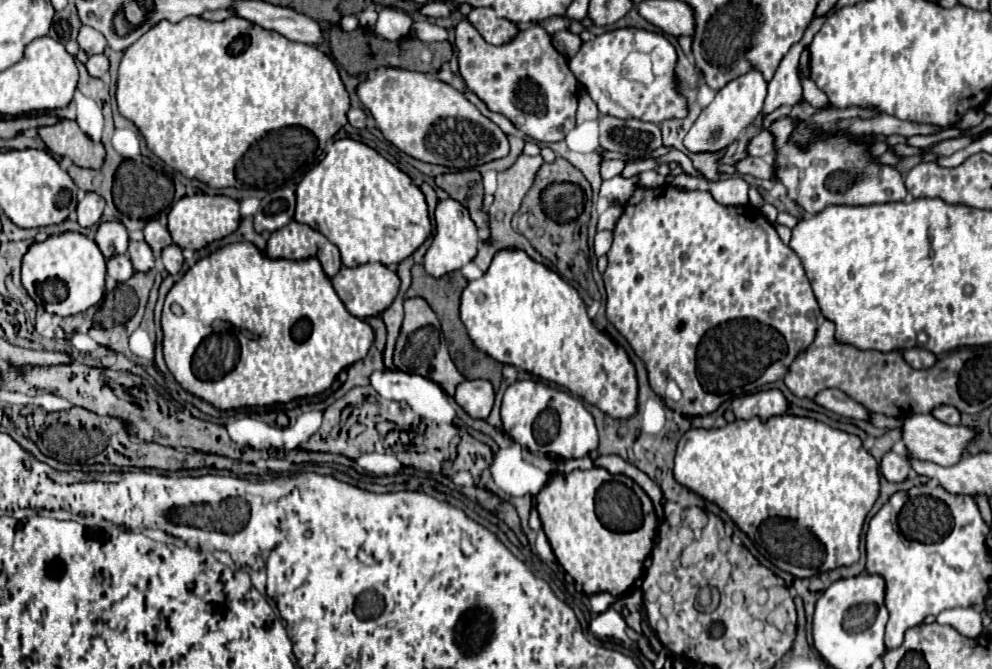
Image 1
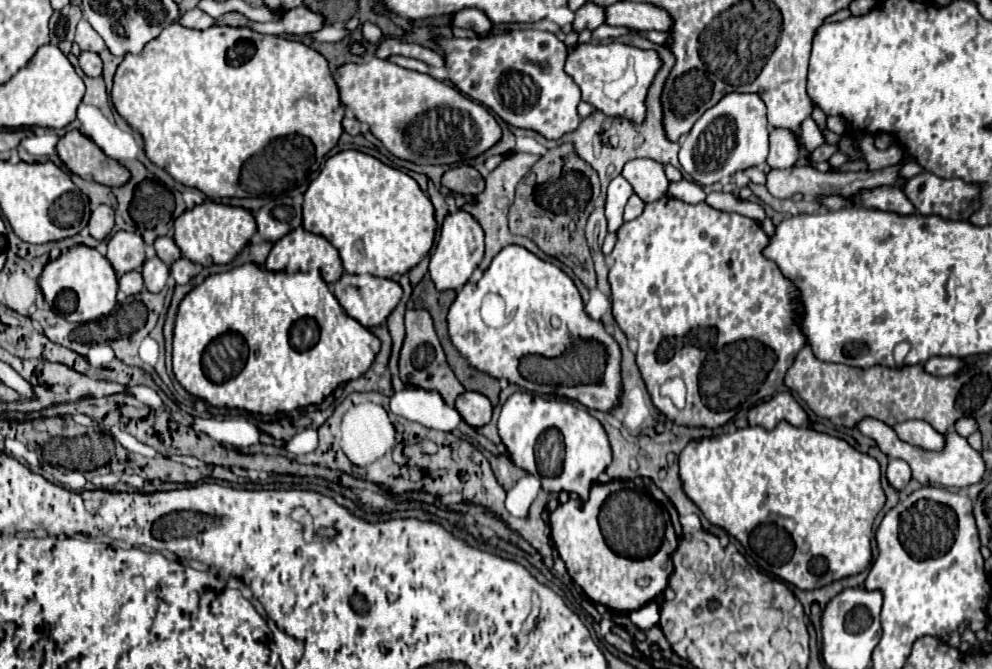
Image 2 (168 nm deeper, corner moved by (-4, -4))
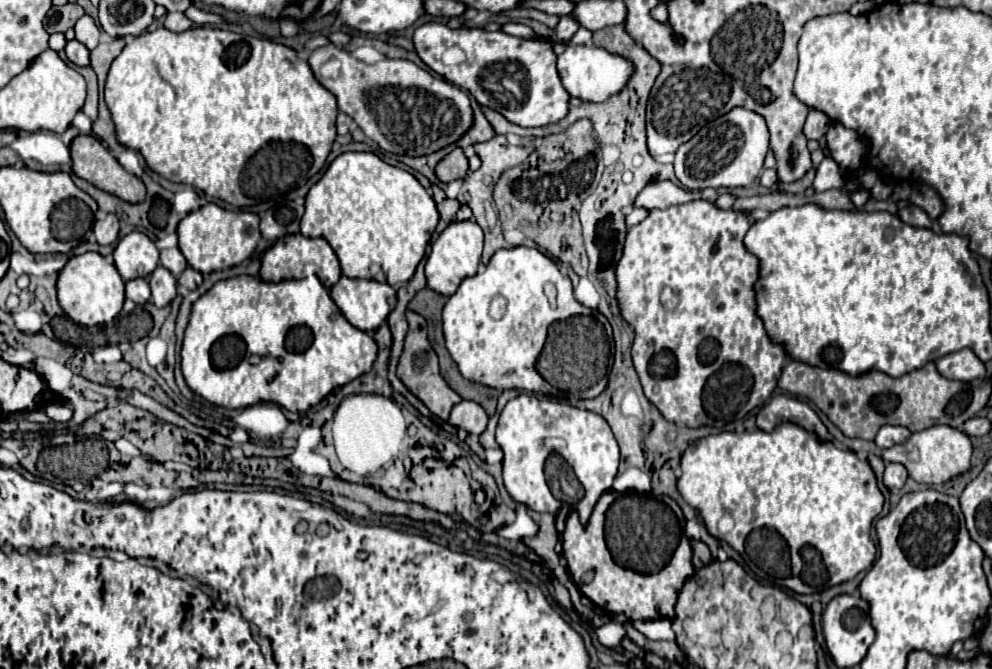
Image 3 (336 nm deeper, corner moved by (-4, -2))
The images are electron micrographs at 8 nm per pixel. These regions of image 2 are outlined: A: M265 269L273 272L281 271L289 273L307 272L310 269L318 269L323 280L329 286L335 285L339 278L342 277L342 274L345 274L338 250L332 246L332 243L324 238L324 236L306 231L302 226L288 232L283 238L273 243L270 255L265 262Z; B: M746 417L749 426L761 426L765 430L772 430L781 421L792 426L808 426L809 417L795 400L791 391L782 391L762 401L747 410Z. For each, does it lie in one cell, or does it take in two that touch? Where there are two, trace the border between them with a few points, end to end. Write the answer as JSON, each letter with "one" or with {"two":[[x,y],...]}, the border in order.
{"A":"one","B":"one"}

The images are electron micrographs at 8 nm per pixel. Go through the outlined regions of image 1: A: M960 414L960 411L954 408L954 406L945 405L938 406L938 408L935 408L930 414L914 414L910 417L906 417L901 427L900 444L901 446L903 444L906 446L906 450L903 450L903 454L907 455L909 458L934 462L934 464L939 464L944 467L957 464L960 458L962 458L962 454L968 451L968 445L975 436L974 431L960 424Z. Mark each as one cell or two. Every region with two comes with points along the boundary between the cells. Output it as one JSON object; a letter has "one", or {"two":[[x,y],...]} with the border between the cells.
{"A":{"two":[[931,412],[941,421],[960,425]]}}

